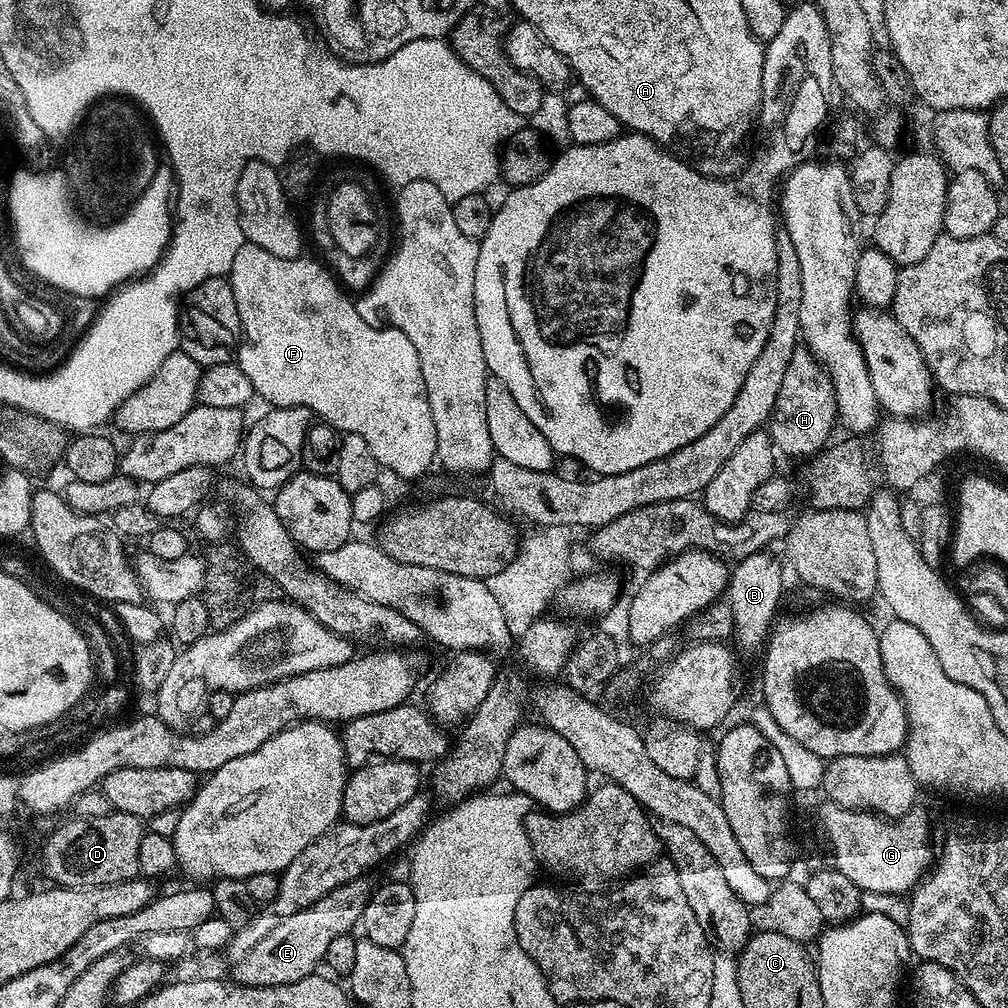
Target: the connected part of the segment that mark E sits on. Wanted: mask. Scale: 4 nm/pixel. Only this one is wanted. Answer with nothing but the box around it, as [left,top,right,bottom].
[230,877,374,986]

